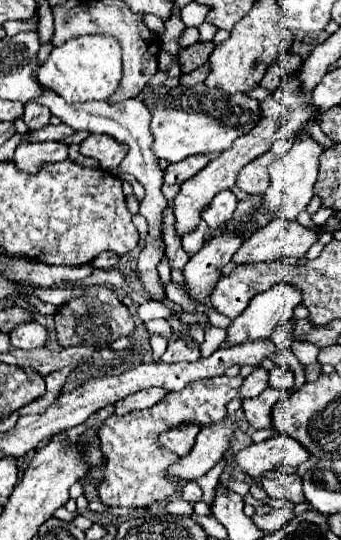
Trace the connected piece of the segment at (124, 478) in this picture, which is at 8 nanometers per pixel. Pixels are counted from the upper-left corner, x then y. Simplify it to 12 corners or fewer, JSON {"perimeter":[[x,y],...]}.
{"perimeter":[[242,376],[168,392],[156,406],[108,416],[98,486],[108,508],[170,500],[178,456],[158,436],[226,416]]}

